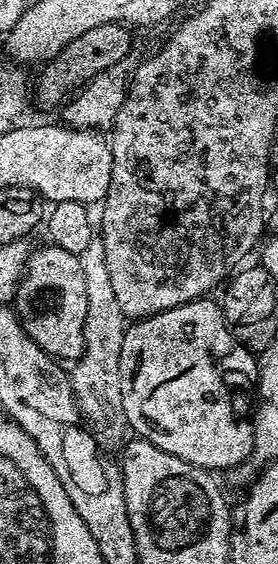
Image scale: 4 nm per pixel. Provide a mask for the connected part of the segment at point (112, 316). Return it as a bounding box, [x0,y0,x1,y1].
[69,238,129,448]

